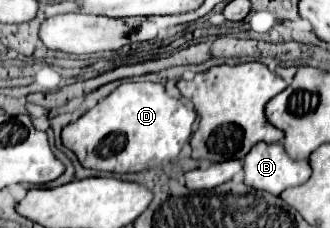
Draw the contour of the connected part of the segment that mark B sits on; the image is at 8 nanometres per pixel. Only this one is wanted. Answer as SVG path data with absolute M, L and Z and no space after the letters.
M279 142L255 144L243 158L245 184L269 194L279 194L285 188L299 186L309 180L309 160L291 160Z

